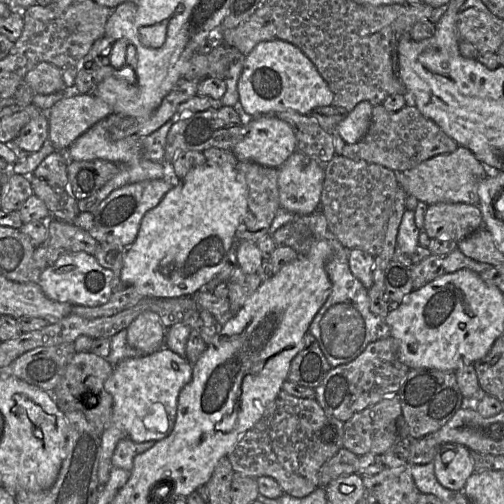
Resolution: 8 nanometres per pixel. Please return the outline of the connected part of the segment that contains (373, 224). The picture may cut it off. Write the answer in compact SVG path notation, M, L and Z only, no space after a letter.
M335 155L324 168L320 209L329 230L344 247L377 256L383 248L399 187L395 172L379 164L352 160L342 155Z

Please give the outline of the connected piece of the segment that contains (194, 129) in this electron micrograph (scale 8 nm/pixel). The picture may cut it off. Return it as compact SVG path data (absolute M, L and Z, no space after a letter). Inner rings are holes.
M223 106L198 112L173 124L166 138L164 161L173 163L176 156L183 151L201 151L215 147L232 151L234 146L246 135L244 124L233 107Z

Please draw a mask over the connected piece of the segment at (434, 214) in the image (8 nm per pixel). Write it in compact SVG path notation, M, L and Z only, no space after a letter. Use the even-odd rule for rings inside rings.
M436 203L428 206L424 230L432 238L446 238L456 242L483 227L479 205L467 203Z

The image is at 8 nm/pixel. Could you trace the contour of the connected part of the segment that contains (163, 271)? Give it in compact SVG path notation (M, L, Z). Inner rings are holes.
M206 163L192 169L179 183L174 186L153 209L149 210L143 217L138 235L129 246L124 257L124 266L121 279L124 286L133 287L143 298L181 298L193 296L211 281L224 268L228 252L236 240L236 230L248 211L248 188L244 176L239 170L231 165L211 165Z

